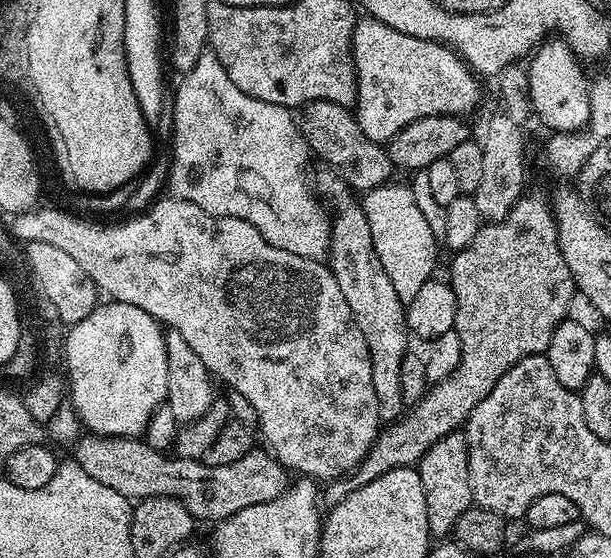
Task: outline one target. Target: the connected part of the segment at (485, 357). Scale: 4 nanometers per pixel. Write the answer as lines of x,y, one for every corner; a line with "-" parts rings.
526,193
513,206
507,217
496,221
486,222
475,233
471,245
452,256
453,264
449,267
447,281
453,286
455,293
455,325
459,345
461,346
461,360
458,367
449,376
434,382
425,396
416,405
402,414
401,418
384,424
377,432
377,439
371,449
363,457
356,471
351,471
341,479
331,479
323,487
323,503
331,509
339,505
339,501
346,499
355,489
365,487
367,481
375,481
375,477
383,477
388,471
400,471
420,464
421,458
431,449
435,441
447,437
453,431
464,428
469,414
495,389
499,377
511,369
523,357
540,355
551,345
551,337
555,329
566,319
571,297
575,292
571,269
567,269
567,261
563,261
563,253
559,249
557,240
557,222
553,216
553,209
548,198
541,195

